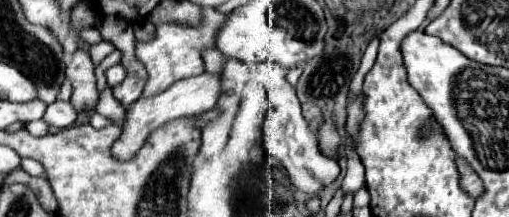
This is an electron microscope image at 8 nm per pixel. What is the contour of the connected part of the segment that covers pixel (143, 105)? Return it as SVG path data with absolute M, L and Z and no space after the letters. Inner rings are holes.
M201 73L197 77L189 77L183 81L177 81L175 85L171 85L167 91L159 93L159 97L147 97L147 99L139 99L133 105L129 105L127 109L127 123L123 127L123 135L115 141L113 145L113 157L115 159L131 159L139 147L145 143L145 139L149 137L151 131L155 131L157 127L179 119L179 117L193 117L193 115L201 115L209 109L213 109L219 101L223 93L223 79L221 75L213 75L213 73Z

